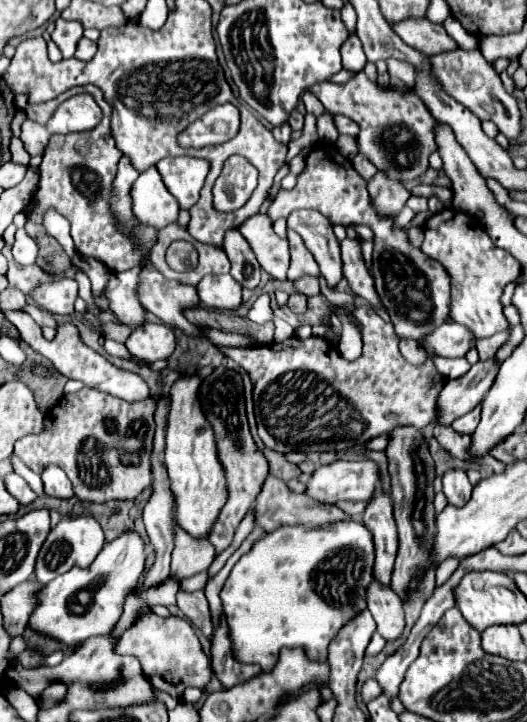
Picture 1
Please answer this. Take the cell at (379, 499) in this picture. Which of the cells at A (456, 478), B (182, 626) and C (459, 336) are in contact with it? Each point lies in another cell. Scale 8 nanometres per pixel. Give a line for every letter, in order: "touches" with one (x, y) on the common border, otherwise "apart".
A: apart
B: apart
C: apart

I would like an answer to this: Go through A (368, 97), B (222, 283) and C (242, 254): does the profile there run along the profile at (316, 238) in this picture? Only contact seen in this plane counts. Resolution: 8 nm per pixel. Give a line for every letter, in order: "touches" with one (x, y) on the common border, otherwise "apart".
A: apart
B: apart
C: apart

